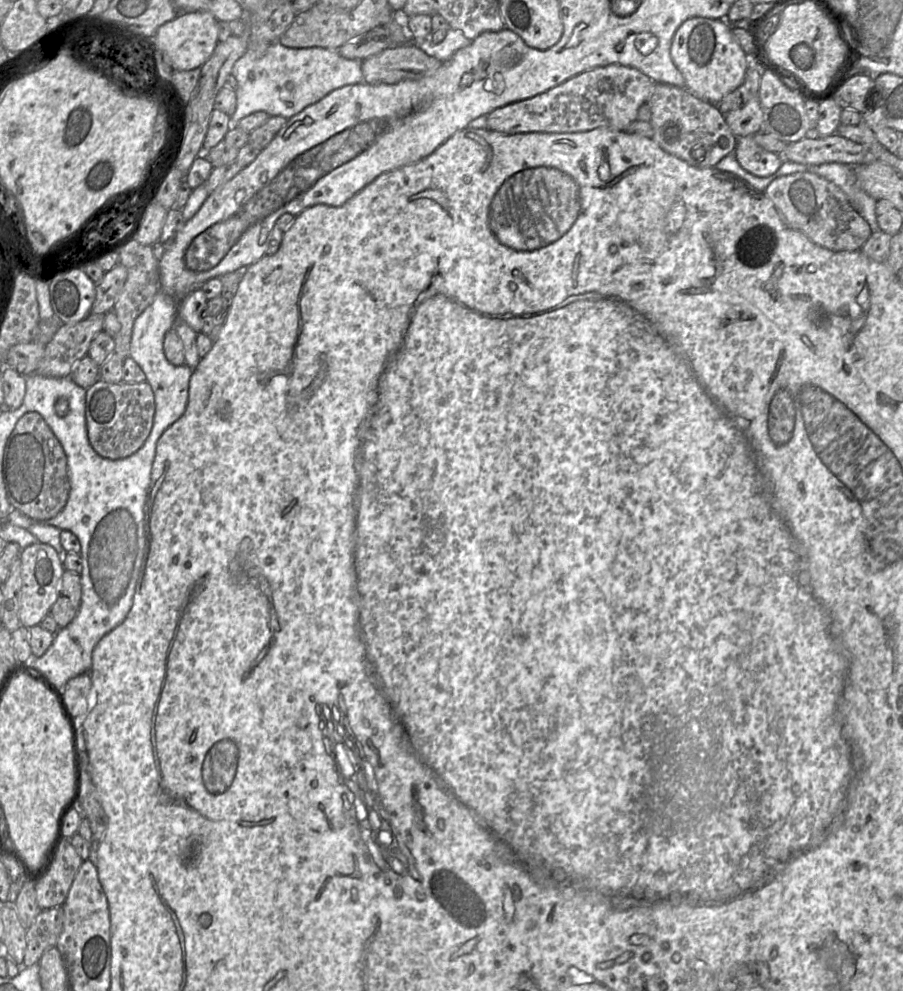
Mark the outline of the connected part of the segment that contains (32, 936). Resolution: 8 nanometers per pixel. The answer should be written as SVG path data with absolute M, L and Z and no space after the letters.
M55 906L40 911L26 932L25 967L31 967L39 962L47 949L56 947L63 930L63 921L62 906Z

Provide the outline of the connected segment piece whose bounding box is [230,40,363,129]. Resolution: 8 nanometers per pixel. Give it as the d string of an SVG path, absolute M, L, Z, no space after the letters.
M279 40L272 42L261 58L257 58L254 51L247 50L236 61L231 72L238 82L238 88L237 107L230 117L230 129L238 127L242 118L256 111L289 119L331 91L363 82L362 61L346 59L334 49L289 48Z

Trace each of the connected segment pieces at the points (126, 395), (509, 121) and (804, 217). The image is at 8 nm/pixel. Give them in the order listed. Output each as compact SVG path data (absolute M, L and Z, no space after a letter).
M98 380L86 392L86 427L93 449L103 458L120 460L136 453L149 437L155 415L155 398L147 382L111 384Z
M620 64L599 66L577 74L533 97L494 109L487 115L487 128L505 133L571 133L607 127L625 130L637 120L639 107L646 103L655 82L636 68Z
M796 172L775 178L763 192L788 228L802 232L813 243L831 251L860 250L871 235L870 226L853 209L843 191L812 172Z

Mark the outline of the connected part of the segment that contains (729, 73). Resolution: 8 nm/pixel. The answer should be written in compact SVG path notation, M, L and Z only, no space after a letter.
M687 19L674 34L670 54L684 77L686 88L712 104L719 104L727 94L744 82L747 54L733 37L731 25L725 19Z

